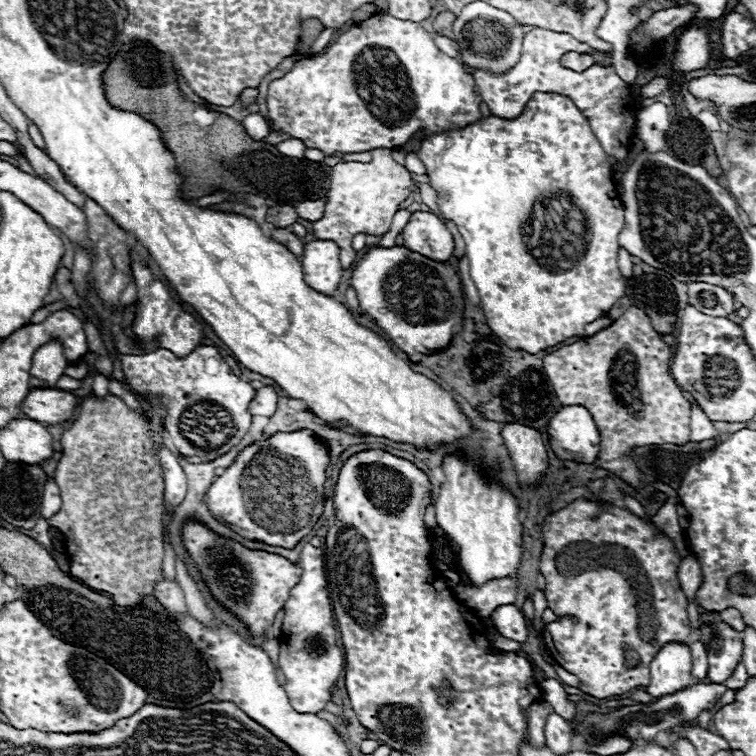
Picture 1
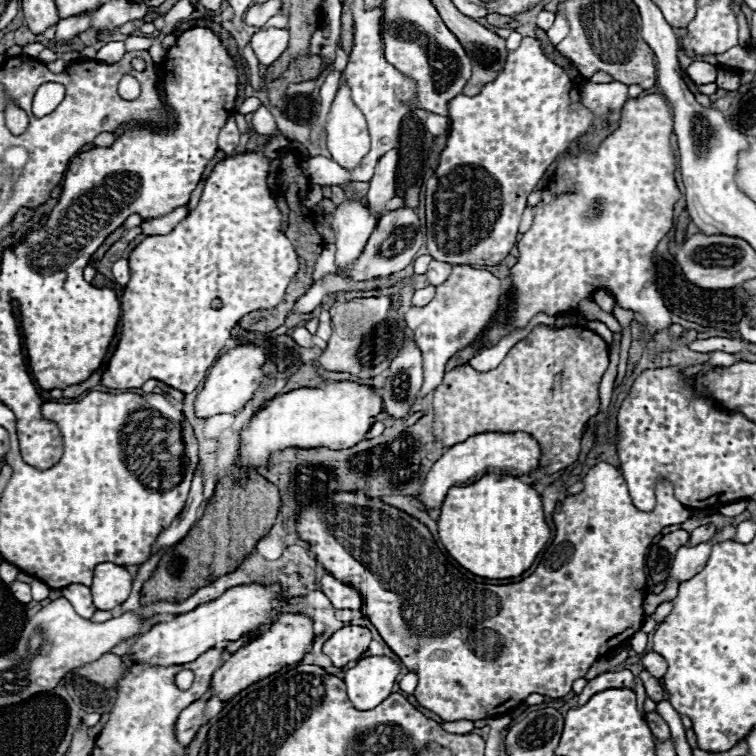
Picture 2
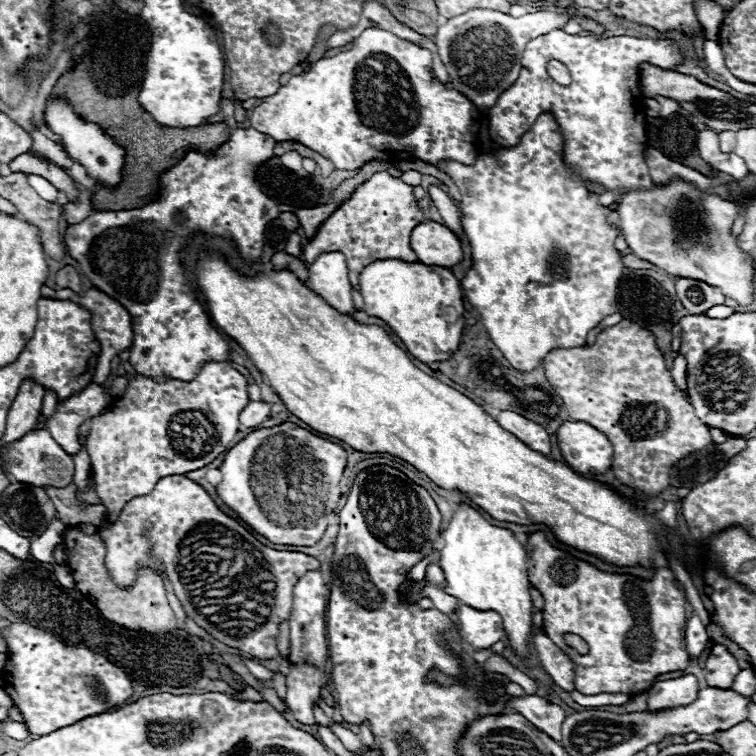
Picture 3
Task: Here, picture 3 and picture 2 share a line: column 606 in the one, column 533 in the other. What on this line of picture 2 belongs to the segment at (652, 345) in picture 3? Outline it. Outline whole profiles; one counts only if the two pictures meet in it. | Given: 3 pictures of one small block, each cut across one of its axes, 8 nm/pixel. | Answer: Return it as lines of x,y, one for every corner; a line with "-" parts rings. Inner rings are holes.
540,324
506,354
498,368
478,372
470,364
462,364
444,374
442,384
434,390
432,434
444,448
452,448
454,444
460,444
476,434
526,432
536,438
542,448
538,468
544,470
546,476
552,476
578,458
584,426
592,416
600,412
598,386
608,368
608,362
608,344
592,330
550,330
550,326

